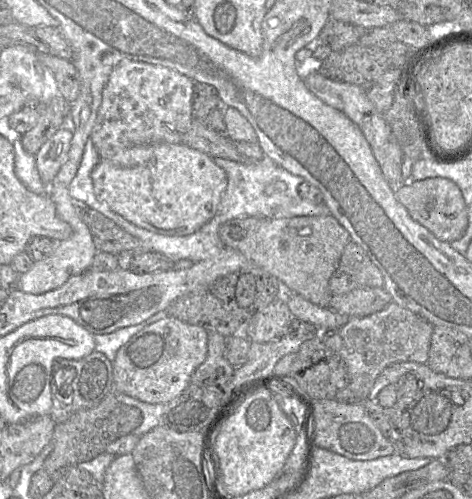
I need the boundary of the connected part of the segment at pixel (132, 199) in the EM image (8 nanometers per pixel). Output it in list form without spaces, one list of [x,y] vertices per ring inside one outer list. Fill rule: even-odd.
[[[153,143],[125,149],[112,158],[101,159],[97,166],[93,169],[91,178],[96,197],[105,202],[112,211],[140,228],[166,236],[186,236],[199,230],[215,215],[221,201],[221,197],[227,188],[227,175],[222,168],[218,167],[214,163],[213,158],[204,152],[183,144]]]

